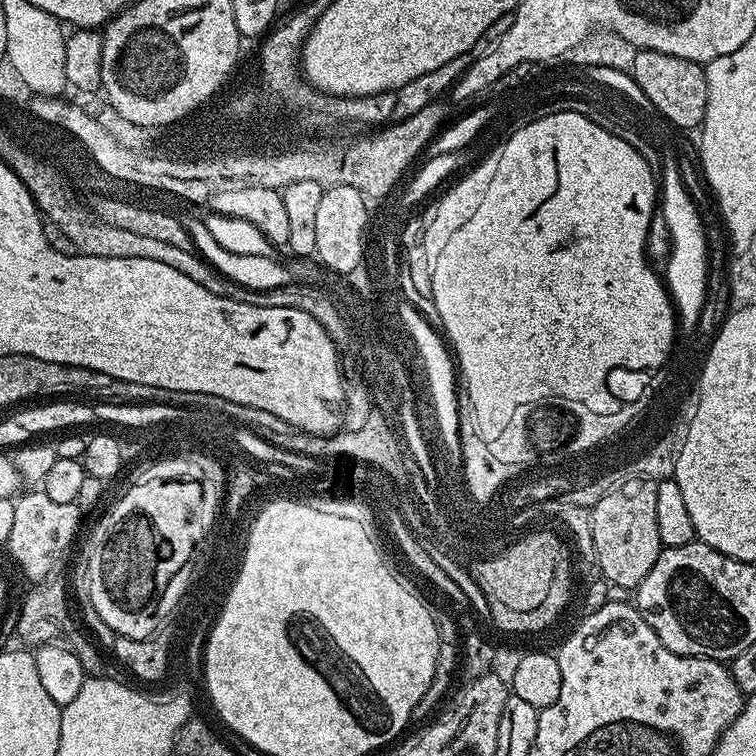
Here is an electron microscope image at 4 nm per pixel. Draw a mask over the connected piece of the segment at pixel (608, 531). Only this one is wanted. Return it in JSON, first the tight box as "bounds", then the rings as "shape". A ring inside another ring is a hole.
{"bounds":[590,479,662,590],"shape":[[[647,479],[626,480],[609,487],[604,497],[590,508],[593,554],[599,575],[613,589],[635,590],[650,574],[662,547],[658,538],[657,481]]]}

